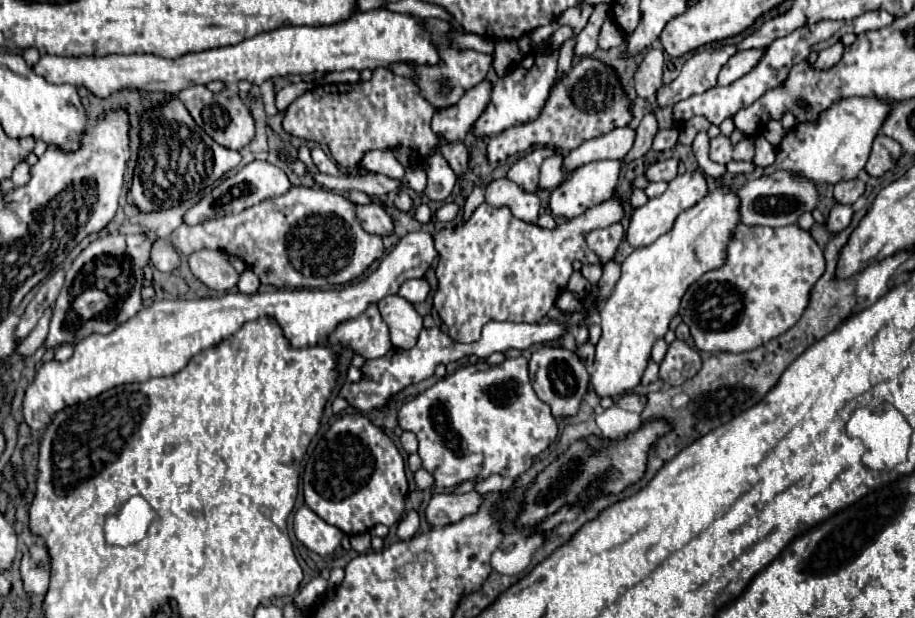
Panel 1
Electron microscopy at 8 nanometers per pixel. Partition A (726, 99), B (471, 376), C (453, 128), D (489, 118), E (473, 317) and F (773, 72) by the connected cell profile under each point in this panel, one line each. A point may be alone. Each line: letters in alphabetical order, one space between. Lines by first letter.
A F
B
C
D
E

